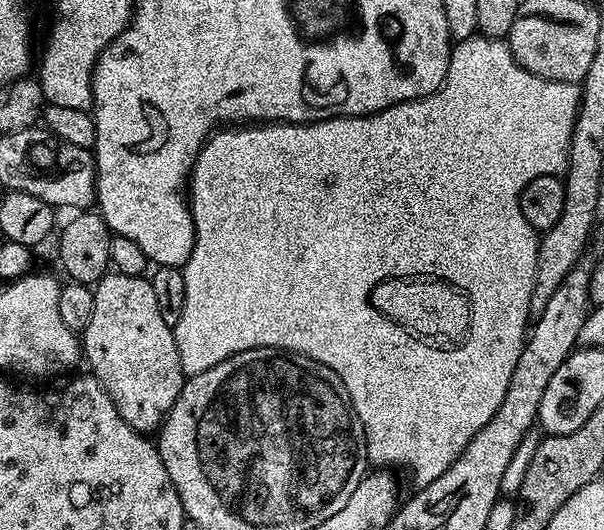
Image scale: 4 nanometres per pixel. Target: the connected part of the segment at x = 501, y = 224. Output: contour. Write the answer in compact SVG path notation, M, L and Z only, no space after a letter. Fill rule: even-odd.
M474 35L469 38L458 40L449 50L449 66L445 81L431 95L420 97L414 101L404 101L398 105L387 107L378 113L372 113L366 117L332 117L326 121L312 121L306 125L287 125L284 123L245 123L240 127L221 127L210 136L209 140L199 151L197 161L193 165L191 174L191 208L193 210L193 250L183 266L185 274L185 298L183 299L183 315L179 315L179 323L173 326L175 343L179 347L179 363L181 370L187 375L202 373L209 366L221 363L231 355L247 349L262 349L271 347L272 349L283 349L286 353L302 353L335 371L339 379L343 379L343 387L347 387L347 395L351 399L353 409L357 412L359 423L365 430L365 456L374 466L394 467L393 465L406 465L411 476L417 480L418 486L430 485L455 459L461 457L461 452L467 447L467 443L474 435L482 429L487 422L499 411L499 407L505 402L507 387L511 383L511 375L515 371L515 363L519 363L519 355L525 346L527 330L531 325L531 314L529 304L535 285L535 263L537 262L537 243L539 240L538 230L523 219L521 210L521 192L531 179L539 179L543 175L564 174L569 163L569 144L571 143L571 131L577 118L577 108L581 105L581 91L574 82L571 81L548 81L531 71L527 71L522 65L517 64L516 59L511 55L508 44L504 40L484 35ZM410 275L428 275L439 277L442 281L449 282L450 285L457 286L469 299L469 332L465 335L465 340L456 347L438 347L433 343L419 343L418 338L402 325L397 325L391 319L387 319L369 301L369 292L374 289L381 281L389 277L408 277Z

